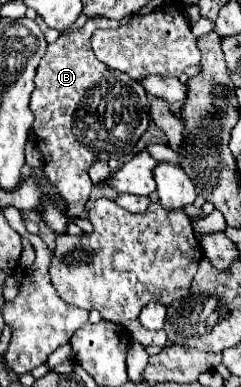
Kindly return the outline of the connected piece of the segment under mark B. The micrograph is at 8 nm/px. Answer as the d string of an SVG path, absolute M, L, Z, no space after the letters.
M89 18L83 28L73 30L69 34L61 34L55 44L49 44L37 68L35 90L31 94L31 112L35 114L33 132L37 136L37 148L45 156L45 178L49 180L49 184L55 186L57 196L65 202L67 216L71 216L71 220L86 233L93 232L92 224L81 219L81 214L85 212L85 204L93 190L87 170L97 160L109 160L113 156L119 160L129 156L149 124L149 100L143 88L135 84L135 80L131 80L127 74L113 70L95 58L89 40L91 34L99 28L109 28L109 20Z

